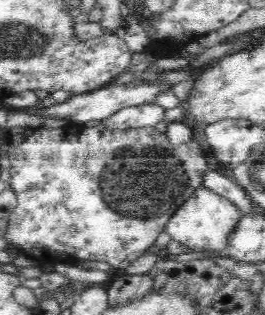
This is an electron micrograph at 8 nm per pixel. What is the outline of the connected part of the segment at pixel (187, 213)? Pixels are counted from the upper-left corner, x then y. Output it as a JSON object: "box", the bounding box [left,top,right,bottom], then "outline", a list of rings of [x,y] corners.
{"box":[165,186,241,252],"outline":[[[198,186],[181,203],[181,206],[174,210],[165,226],[166,232],[171,239],[175,239],[183,245],[194,249],[205,249],[217,252],[226,251],[226,238],[239,218],[241,209],[225,197],[206,186]]]}

